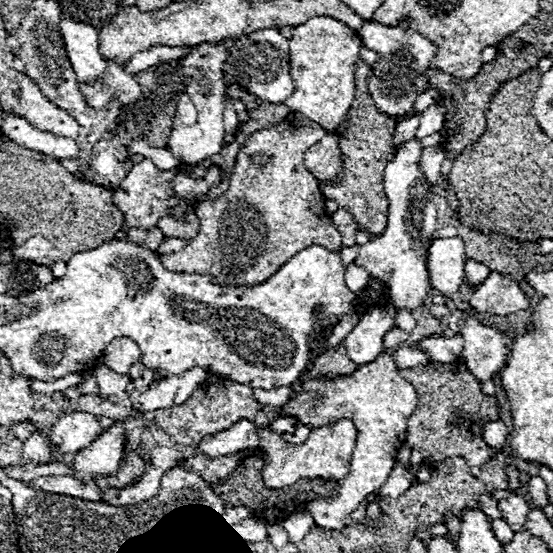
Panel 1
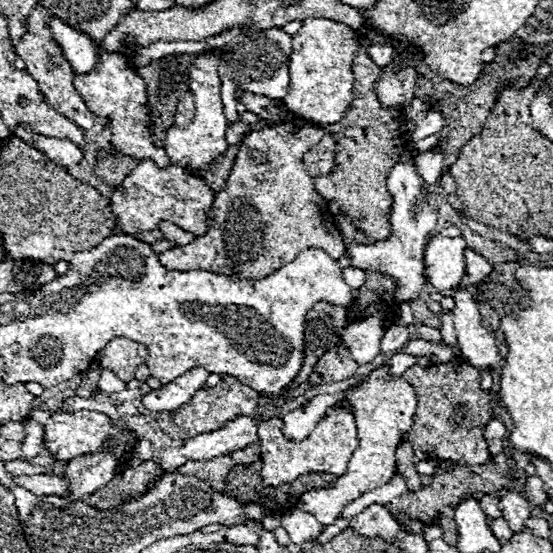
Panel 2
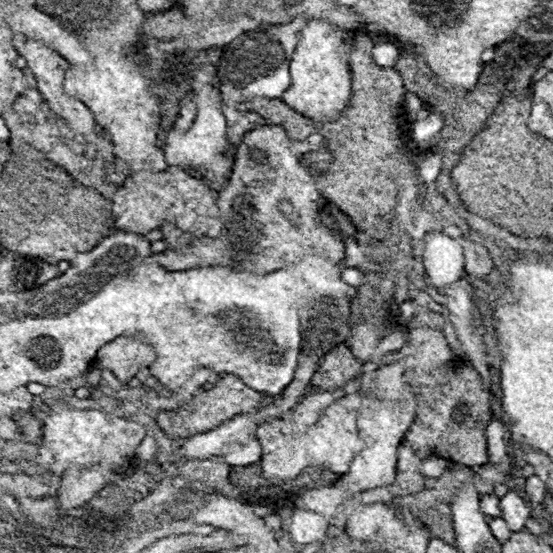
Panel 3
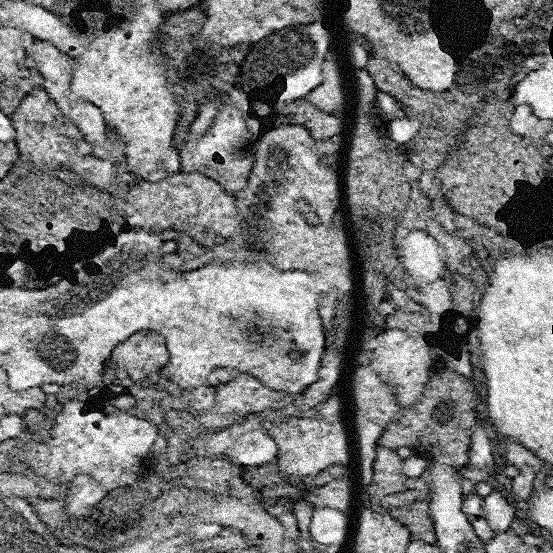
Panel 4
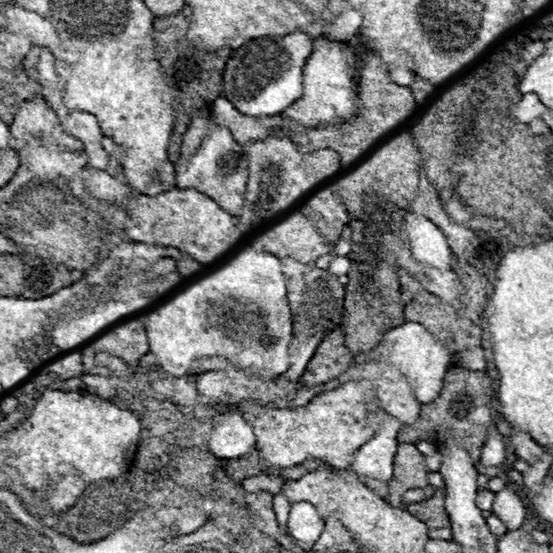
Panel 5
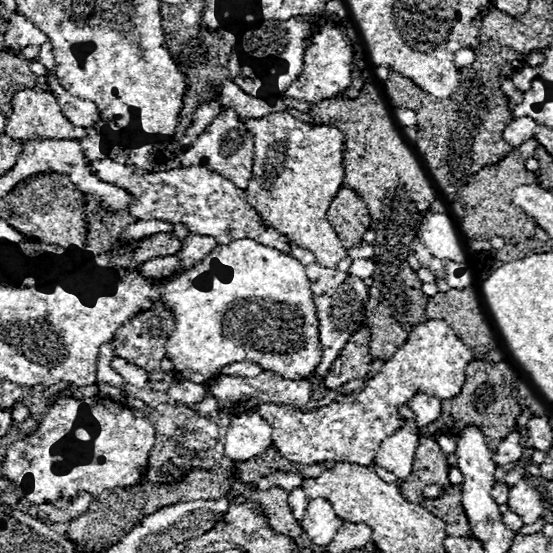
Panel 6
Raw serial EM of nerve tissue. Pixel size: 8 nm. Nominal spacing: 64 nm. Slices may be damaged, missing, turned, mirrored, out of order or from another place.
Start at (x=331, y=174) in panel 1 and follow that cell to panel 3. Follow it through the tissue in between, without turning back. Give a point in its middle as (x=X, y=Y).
(x=319, y=161)

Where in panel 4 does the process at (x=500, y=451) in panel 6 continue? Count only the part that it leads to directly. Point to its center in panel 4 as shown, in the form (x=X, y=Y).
(x=481, y=447)

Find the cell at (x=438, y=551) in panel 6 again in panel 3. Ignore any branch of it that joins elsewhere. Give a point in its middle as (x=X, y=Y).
(x=373, y=522)

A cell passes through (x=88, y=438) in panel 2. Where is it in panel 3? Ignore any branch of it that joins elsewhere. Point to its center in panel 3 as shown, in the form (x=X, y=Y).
(x=72, y=438)

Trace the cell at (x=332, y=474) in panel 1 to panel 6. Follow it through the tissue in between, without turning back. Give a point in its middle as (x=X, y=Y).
(x=351, y=430)

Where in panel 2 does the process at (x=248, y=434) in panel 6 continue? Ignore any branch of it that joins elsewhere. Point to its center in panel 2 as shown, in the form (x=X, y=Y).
(x=251, y=454)

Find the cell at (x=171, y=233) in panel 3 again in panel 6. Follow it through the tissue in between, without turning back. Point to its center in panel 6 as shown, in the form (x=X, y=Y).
(x=195, y=248)

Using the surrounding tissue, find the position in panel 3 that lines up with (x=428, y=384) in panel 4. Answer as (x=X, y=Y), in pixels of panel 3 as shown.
(x=448, y=384)

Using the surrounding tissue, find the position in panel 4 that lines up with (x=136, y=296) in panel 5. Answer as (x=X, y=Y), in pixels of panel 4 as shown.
(x=138, y=282)

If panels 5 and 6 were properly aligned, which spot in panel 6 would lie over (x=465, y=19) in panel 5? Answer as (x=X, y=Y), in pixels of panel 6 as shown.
(x=439, y=14)

